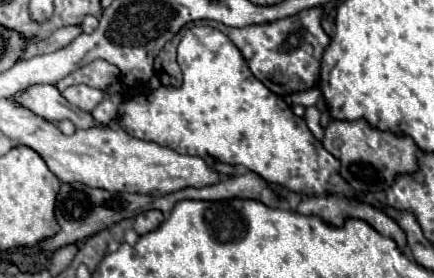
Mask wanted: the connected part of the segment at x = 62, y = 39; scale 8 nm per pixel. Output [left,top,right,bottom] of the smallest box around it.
[23,26,81,58]

